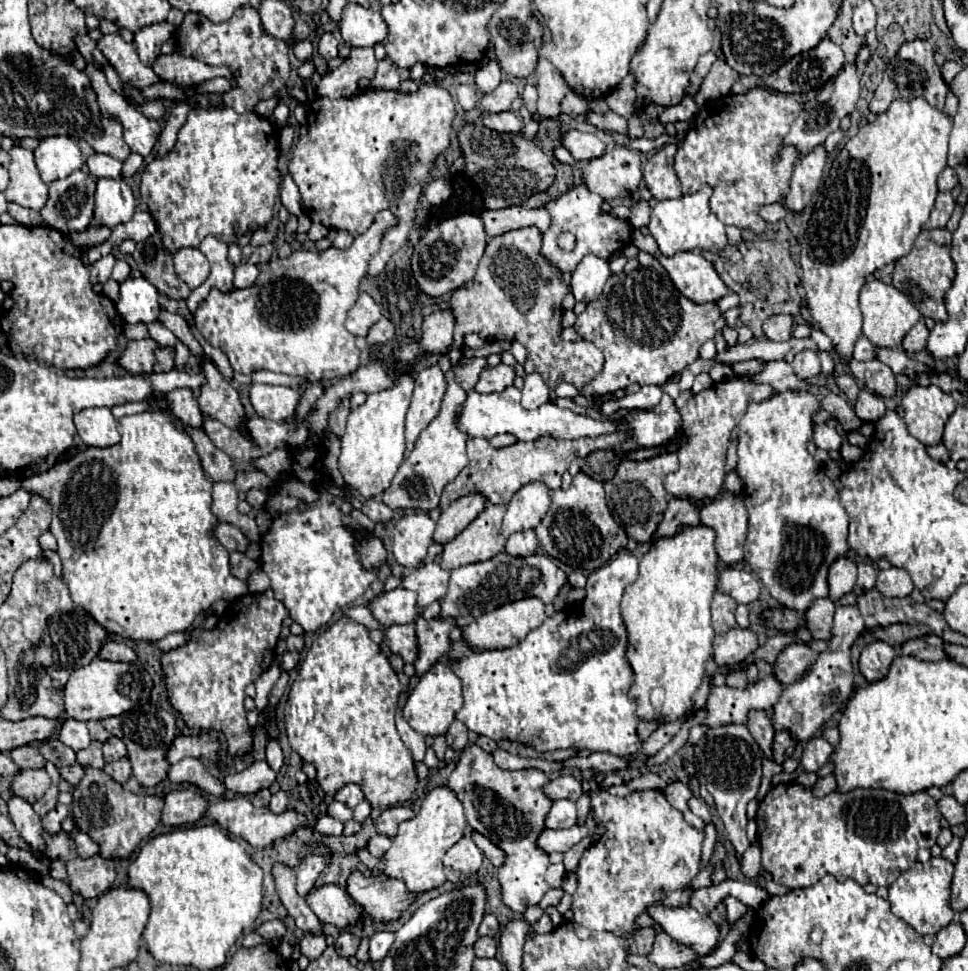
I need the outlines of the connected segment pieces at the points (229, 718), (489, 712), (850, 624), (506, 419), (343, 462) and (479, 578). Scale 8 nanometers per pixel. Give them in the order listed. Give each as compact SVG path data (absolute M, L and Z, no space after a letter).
M272 590L264 594L246 594L228 604L220 622L210 632L198 632L196 638L176 650L162 654L168 700L190 728L222 730L228 740L228 754L246 754L252 748L252 730L246 722L244 688L272 666L274 648L280 636L282 620L288 616Z
M620 552L612 562L608 562L606 566L594 570L590 576L588 576L588 582L586 582L586 598L582 600L580 604L580 612L578 614L570 614L566 610L562 612L556 612L554 616L546 618L542 622L542 626L534 628L522 642L518 642L516 646L512 648L504 648L504 650L490 650L490 652L472 652L462 640L452 644L450 652L448 652L448 658L456 658L454 664L450 664L450 668L456 672L456 676L462 680L462 696L464 696L464 706L462 710L456 714L456 718L460 722L466 724L468 730L476 732L476 734L482 734L482 736L488 736L492 740L502 740L502 738L508 738L508 740L514 740L514 742L522 742L522 744L528 744L532 746L536 752L552 752L552 750L558 750L558 748L576 748L576 750L582 750L582 748L588 748L590 752L610 752L610 754L618 754L618 756L634 756L642 750L642 740L636 732L636 726L638 726L638 714L636 714L636 706L638 702L634 698L628 696L628 690L634 682L634 670L630 666L630 662L626 660L626 648L628 648L628 632L626 632L626 626L624 626L624 620L622 620L622 614L620 614L620 600L622 600L622 594L626 590L626 586L630 586L634 580L638 578L638 560L630 554L630 552Z
M838 606L834 614L832 638L828 650L818 654L818 660L806 672L806 676L784 688L782 696L774 704L772 724L776 730L790 730L798 740L810 740L822 726L844 708L854 690L854 670L850 664L850 646L864 630L864 620L856 606Z
M514 386L506 388L500 394L480 394L476 390L468 392L468 398L462 404L462 410L458 414L458 430L464 432L466 436L480 436L490 440L496 434L512 434L518 440L536 440L538 436L554 436L554 438L582 438L582 436L600 436L606 432L612 432L620 426L622 420L592 420L586 416L572 414L570 410L562 410L552 402L542 404L536 410L526 410L520 404L522 392Z
M394 374L394 388L370 394L366 404L350 412L346 422L346 432L342 436L342 454L338 458L338 470L344 476L346 486L362 494L362 498L374 498L382 494L392 478L396 476L400 464L404 462L404 418L412 400L414 376Z
M500 552L498 556L486 562L476 562L452 570L450 588L444 596L440 618L452 616L458 626L466 626L478 616L492 612L494 608L500 608L506 602L522 598L540 598L544 604L550 604L564 582L566 574L548 556L530 554L524 558L516 558L506 552Z

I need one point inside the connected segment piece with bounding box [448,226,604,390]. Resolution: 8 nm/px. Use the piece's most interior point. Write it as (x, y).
(497, 305)

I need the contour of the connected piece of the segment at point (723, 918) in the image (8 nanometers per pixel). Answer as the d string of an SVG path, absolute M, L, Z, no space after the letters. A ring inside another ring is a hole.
M723 900L719 902L717 907L712 910L712 912L710 912L709 916L719 929L722 928L722 926L726 926L728 924L726 908Z

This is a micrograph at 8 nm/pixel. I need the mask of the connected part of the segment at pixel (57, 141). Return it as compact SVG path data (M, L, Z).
M50 136L40 140L34 150L38 172L48 184L66 178L70 172L84 168L84 156L80 152L78 140L72 136Z

